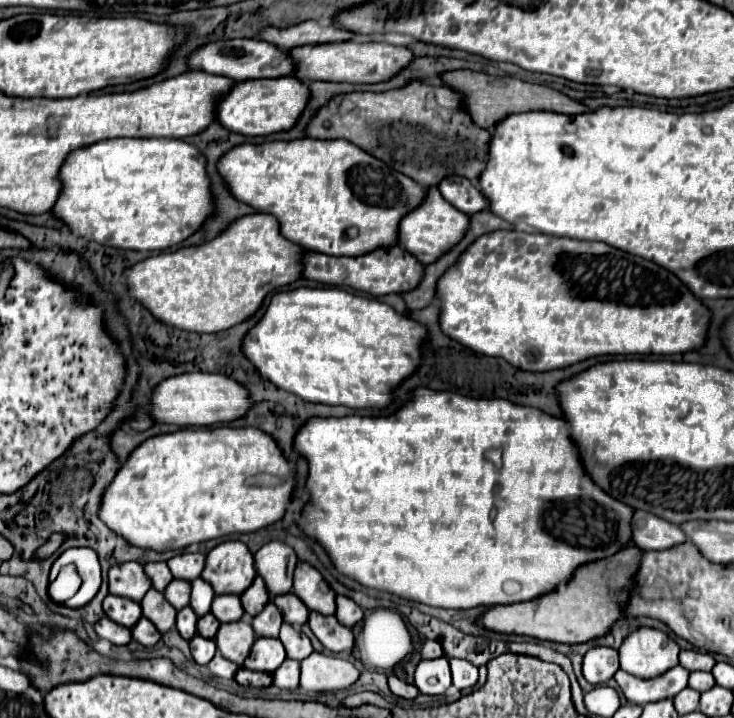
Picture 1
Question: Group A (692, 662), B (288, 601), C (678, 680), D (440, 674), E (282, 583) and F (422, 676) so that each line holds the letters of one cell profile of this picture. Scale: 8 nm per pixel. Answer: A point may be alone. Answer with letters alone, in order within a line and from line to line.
A
B
C
D F
E

